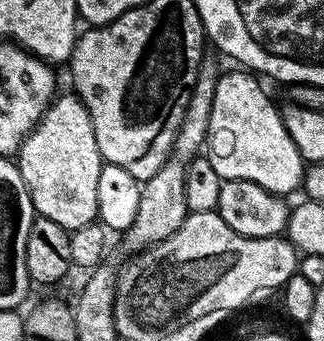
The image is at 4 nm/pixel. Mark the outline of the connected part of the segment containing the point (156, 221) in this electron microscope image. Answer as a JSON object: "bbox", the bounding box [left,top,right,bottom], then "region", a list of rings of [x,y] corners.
{"bbox":[123,55,223,254],"region":[[[202,55],[201,65],[195,78],[195,86],[191,90],[191,102],[187,102],[187,114],[183,114],[183,122],[179,128],[179,134],[175,138],[173,148],[169,151],[169,160],[163,162],[163,166],[150,180],[141,184],[139,194],[139,211],[135,214],[135,222],[131,222],[129,229],[123,234],[125,248],[129,254],[145,251],[153,244],[158,244],[167,239],[189,216],[187,206],[187,170],[185,165],[198,159],[197,152],[206,147],[211,122],[211,106],[215,102],[215,86],[223,74],[222,61],[216,55]]]}

